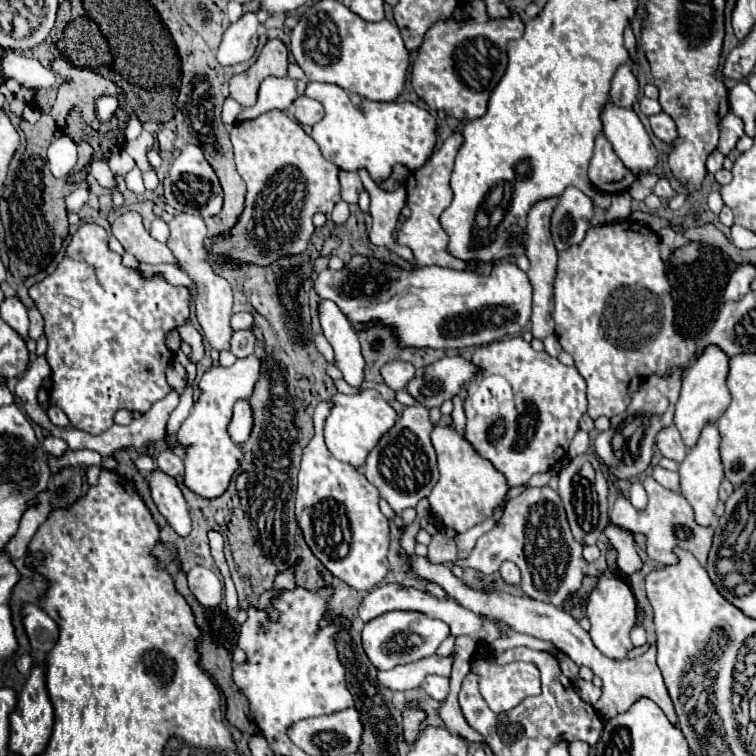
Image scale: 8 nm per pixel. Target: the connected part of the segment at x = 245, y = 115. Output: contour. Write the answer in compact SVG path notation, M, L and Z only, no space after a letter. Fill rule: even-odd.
M269 76L261 82L259 98L257 98L255 106L243 108L239 122L257 118L259 114L269 112L269 110L287 110L291 106L291 102L303 94L303 90L305 90L305 82L301 82L301 80L291 80L289 76L283 76L283 78Z

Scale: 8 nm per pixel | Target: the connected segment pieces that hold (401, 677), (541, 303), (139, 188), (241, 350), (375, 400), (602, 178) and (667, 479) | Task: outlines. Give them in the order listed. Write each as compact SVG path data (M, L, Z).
M453 654L447 656L447 658L439 658L439 656L421 658L419 662L411 662L411 664L403 664L403 666L397 666L393 670L387 670L387 672L379 672L377 678L389 690L419 688L423 678L427 678L431 674L449 678L453 658L455 658Z
M547 198L547 200L541 200L537 202L529 216L527 216L527 234L529 234L529 240L527 240L527 258L531 260L531 268L529 268L529 280L531 280L531 286L533 286L533 314L531 314L531 332L535 338L543 340L545 336L553 334L553 328L555 328L555 322L553 322L553 282L555 282L555 276L557 276L557 250L555 250L555 244L553 244L553 238L551 238L551 214L553 214L553 208L557 204L557 198Z
M137 166L125 176L125 182L127 182L127 188L133 194L143 194L145 192L145 188L143 188L143 176L141 176L141 170Z
M251 330L233 332L233 338L231 338L231 352L233 352L237 358L251 356L251 354L253 354L253 346L255 346L255 336L253 336Z
M361 388L361 392L351 394L351 396L333 394L329 398L329 402L331 402L331 412L325 418L325 444L337 460L359 468L359 466L363 466L367 454L375 448L379 438L395 424L397 414L381 398L381 394L377 390Z
M599 134L595 138L595 154L589 166L591 184L601 192L619 194L627 192L637 178L639 176L631 174L631 170L623 166L619 156L613 152L613 146L607 142L607 138Z
M653 466L651 476L653 476L661 486L665 486L665 488L669 488L669 490L673 490L673 492L681 492L681 488L679 488L679 474L677 474L677 472L667 470L667 468L663 468L663 466Z

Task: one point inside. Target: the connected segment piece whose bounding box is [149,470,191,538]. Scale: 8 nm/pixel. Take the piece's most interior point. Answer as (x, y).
(164, 489)

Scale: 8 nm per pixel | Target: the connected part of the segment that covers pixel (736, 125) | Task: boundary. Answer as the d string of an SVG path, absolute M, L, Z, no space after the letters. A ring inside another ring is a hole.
M729 112L729 114L721 120L721 138L719 138L717 150L727 156L727 154L735 148L737 140L739 140L743 134L745 134L745 132L743 132L743 120L741 120L739 116L735 116L733 112Z

